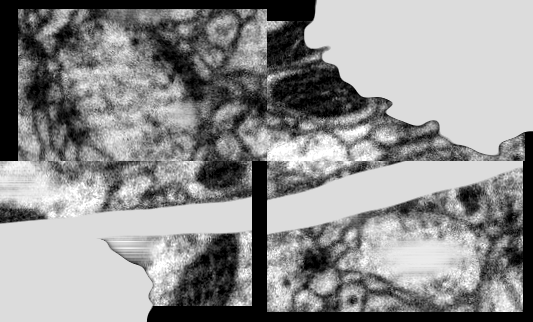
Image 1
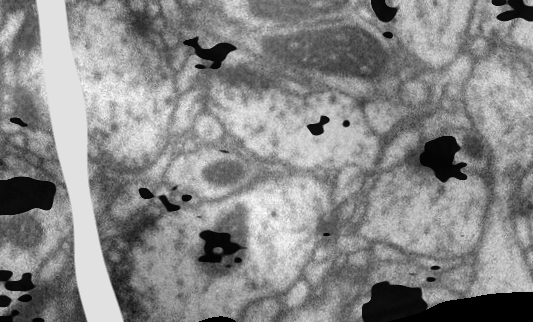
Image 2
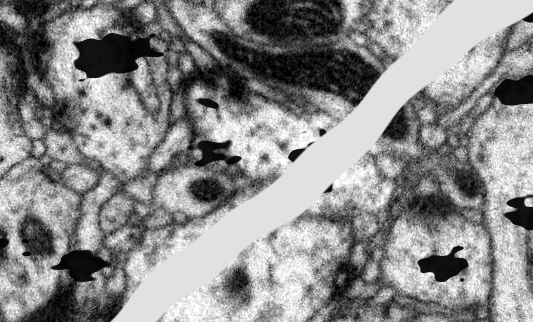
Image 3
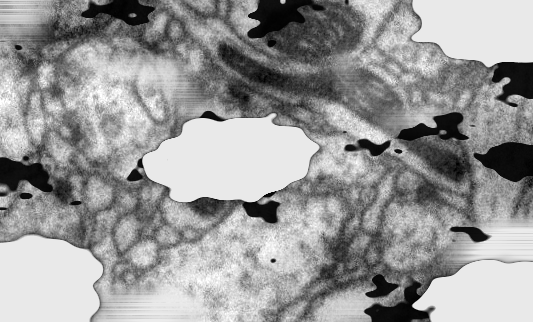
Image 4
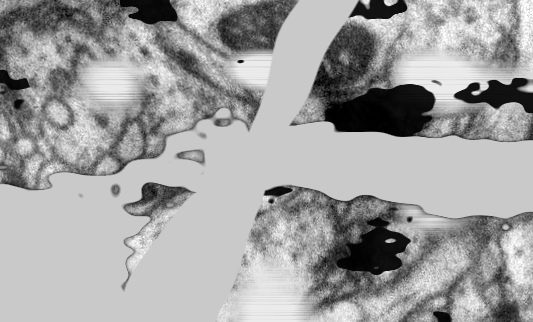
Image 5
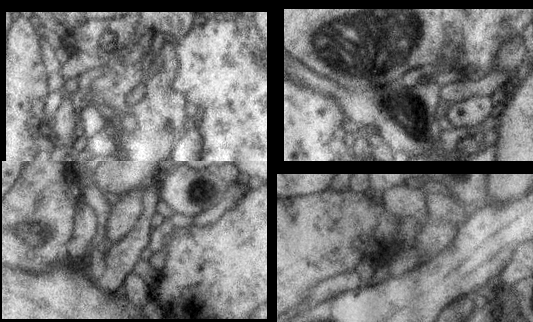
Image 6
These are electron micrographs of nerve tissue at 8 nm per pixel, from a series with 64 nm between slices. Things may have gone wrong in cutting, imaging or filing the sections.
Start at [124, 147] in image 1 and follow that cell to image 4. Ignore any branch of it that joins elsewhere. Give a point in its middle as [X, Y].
[96, 78]

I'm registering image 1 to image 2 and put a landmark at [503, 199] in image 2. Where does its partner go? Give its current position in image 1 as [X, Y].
[494, 244]

